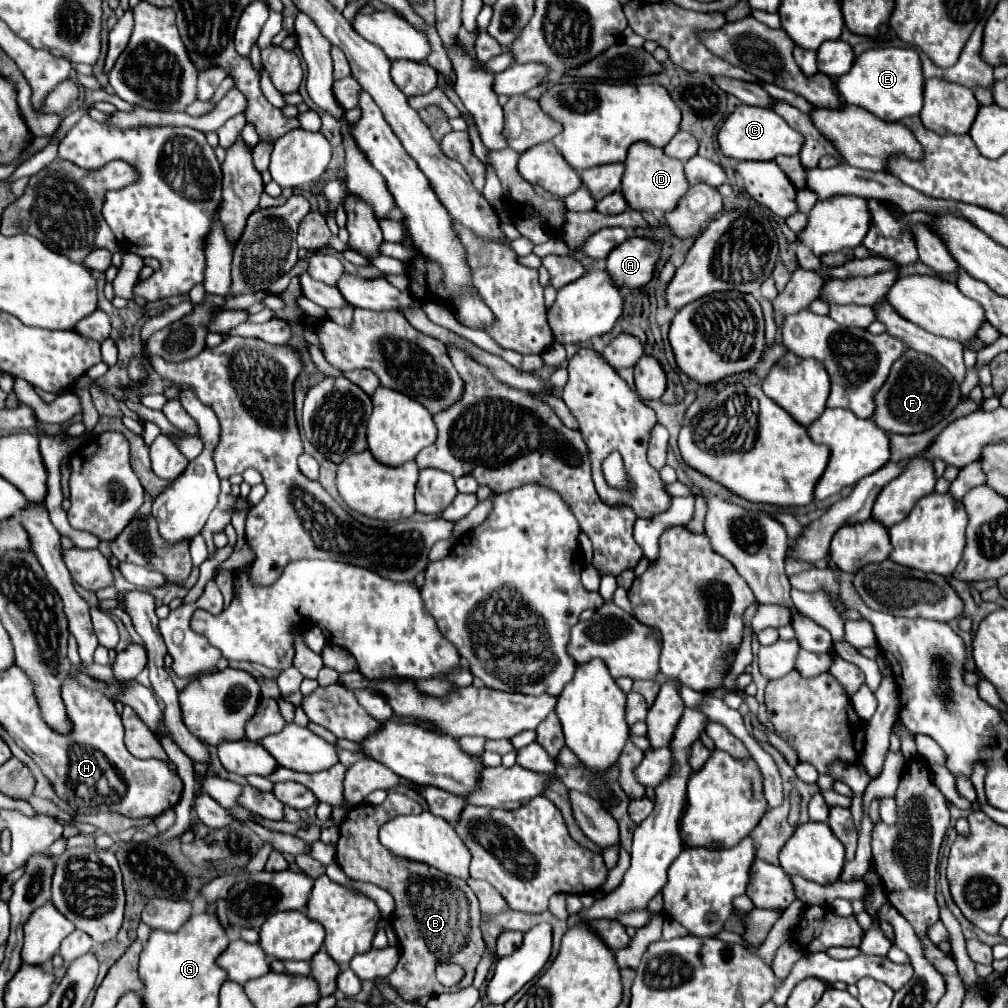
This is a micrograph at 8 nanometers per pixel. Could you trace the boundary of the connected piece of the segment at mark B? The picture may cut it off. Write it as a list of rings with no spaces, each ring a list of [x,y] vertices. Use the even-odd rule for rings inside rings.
[[[390,791],[382,805],[368,805],[362,803],[348,811],[348,817],[340,825],[340,839],[336,861],[344,869],[350,879],[360,879],[374,883],[386,889],[394,901],[396,909],[392,915],[392,927],[398,935],[400,947],[400,961],[388,981],[392,987],[400,991],[406,1001],[414,1001],[422,995],[438,995],[450,991],[452,987],[444,987],[436,979],[436,967],[440,963],[458,963],[464,969],[464,979],[458,983],[458,989],[468,987],[474,979],[476,963],[484,951],[484,939],[480,929],[480,909],[474,891],[468,887],[466,881],[456,877],[440,877],[436,869],[428,867],[426,863],[412,863],[404,859],[392,857],[382,843],[378,841],[378,829],[398,817],[420,813],[422,807],[414,799]]]

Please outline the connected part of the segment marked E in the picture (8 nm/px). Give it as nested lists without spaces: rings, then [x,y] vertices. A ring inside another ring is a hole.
[[[904,47],[868,49],[854,61],[852,69],[846,75],[838,77],[836,85],[844,103],[864,107],[866,111],[872,111],[872,115],[888,123],[914,117],[922,109],[922,89],[924,89],[922,63],[914,49]]]

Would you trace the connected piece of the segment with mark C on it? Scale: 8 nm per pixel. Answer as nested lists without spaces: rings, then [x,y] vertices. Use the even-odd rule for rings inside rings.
[[[738,105],[718,131],[720,151],[726,157],[738,161],[768,161],[776,155],[798,155],[802,141],[802,135],[794,131],[788,123],[784,123],[784,119],[780,119],[780,115],[776,115],[774,111],[748,105]]]

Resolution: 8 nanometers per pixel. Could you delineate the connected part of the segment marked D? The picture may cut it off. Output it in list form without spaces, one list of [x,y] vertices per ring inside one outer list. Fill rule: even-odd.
[[[644,141],[634,143],[628,149],[624,167],[626,167],[626,171],[624,171],[624,179],[622,179],[622,195],[630,209],[668,213],[676,207],[678,199],[682,199],[684,193],[688,191],[688,181],[684,177],[684,163],[664,155],[662,149],[652,147]]]

